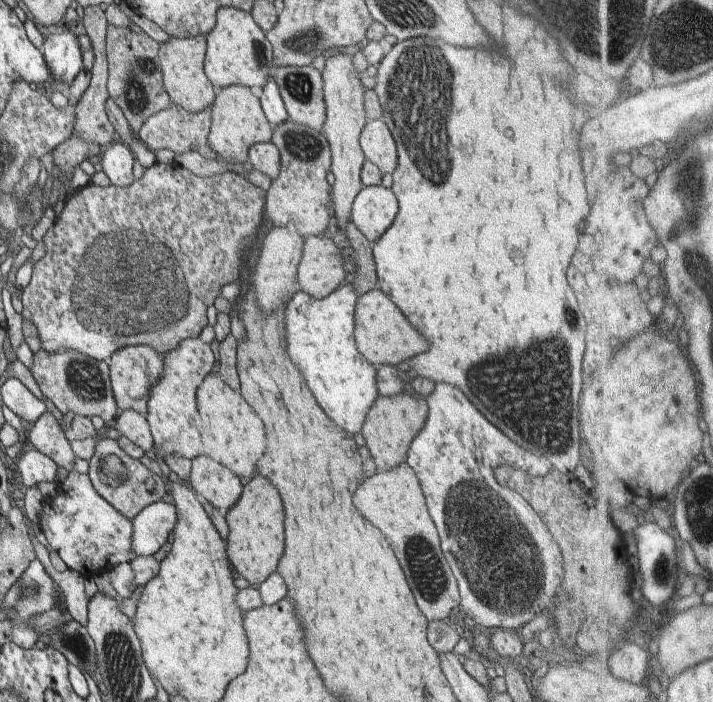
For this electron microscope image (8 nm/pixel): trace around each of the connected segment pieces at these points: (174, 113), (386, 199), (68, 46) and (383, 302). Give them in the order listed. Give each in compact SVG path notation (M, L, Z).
M173 105L167 109L161 110L158 114L150 116L142 128L136 133L137 137L146 144L146 146L156 152L166 148L172 150L174 154L184 154L189 151L196 151L201 156L209 160L219 160L218 154L213 152L212 148L208 146L208 133L211 127L211 112L212 105L208 106L202 112L187 112L182 109L182 106Z
M382 184L367 186L363 187L352 203L351 220L374 243L392 226L398 209L398 200L391 188Z
M71 25L50 34L44 41L41 53L52 72L52 91L63 92L72 86L76 76L84 69L82 48Z
M378 287L358 298L354 320L356 320L354 331L356 348L370 364L397 365L406 358L418 356L420 352L428 350L428 342L422 338L422 334L420 332L416 334L416 330L404 320L404 316L400 316L400 310L396 308L396 304L388 294L384 294Z

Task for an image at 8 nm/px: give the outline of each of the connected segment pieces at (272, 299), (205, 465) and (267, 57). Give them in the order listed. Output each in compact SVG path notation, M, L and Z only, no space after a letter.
M289 223L283 227L272 227L264 238L262 252L253 272L253 288L256 302L264 314L274 312L296 293L296 275L305 238L296 228L296 224Z
M206 455L191 459L189 486L200 498L216 506L223 514L238 502L243 485L238 475Z
M219 8L216 18L214 28L206 35L204 72L208 80L220 89L230 85L242 85L260 91L275 69L272 64L273 48L265 32L256 24L251 12L240 8Z

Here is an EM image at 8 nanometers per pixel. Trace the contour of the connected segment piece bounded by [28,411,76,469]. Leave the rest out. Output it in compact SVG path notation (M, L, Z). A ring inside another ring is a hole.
M46 411L35 422L28 434L28 440L58 466L72 468L76 456L68 443L66 433L51 412Z

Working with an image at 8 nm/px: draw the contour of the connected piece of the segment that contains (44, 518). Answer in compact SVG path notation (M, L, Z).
M69 471L64 481L58 483L56 496L46 498L42 504L38 533L47 548L58 552L67 568L88 579L137 557L132 552L132 521L96 492L87 474Z

